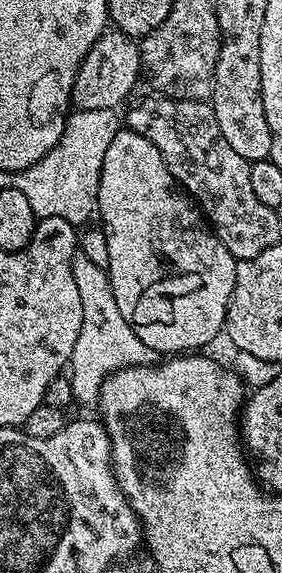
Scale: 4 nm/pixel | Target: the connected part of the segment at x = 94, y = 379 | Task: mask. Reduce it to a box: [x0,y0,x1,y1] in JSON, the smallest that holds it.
[70,254,154,407]

